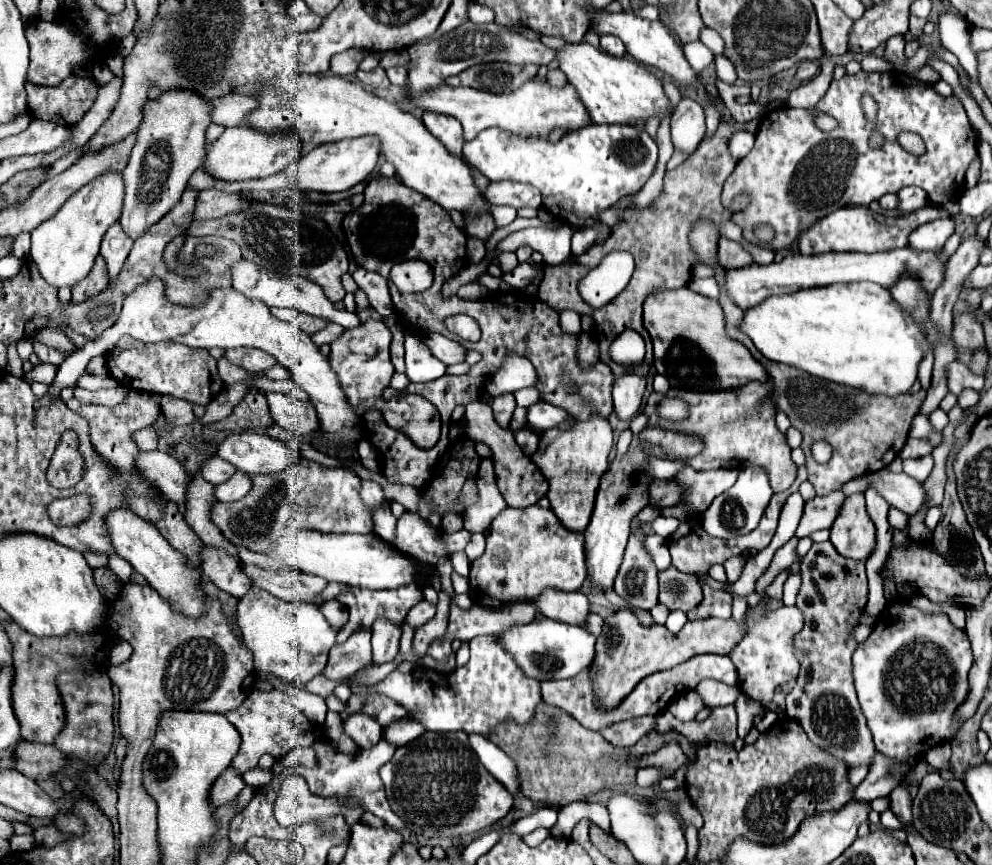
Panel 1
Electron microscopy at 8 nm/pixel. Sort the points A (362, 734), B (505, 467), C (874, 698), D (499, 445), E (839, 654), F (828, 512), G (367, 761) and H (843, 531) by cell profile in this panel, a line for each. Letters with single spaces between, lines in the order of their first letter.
A
B D
C
E
F
G
H

